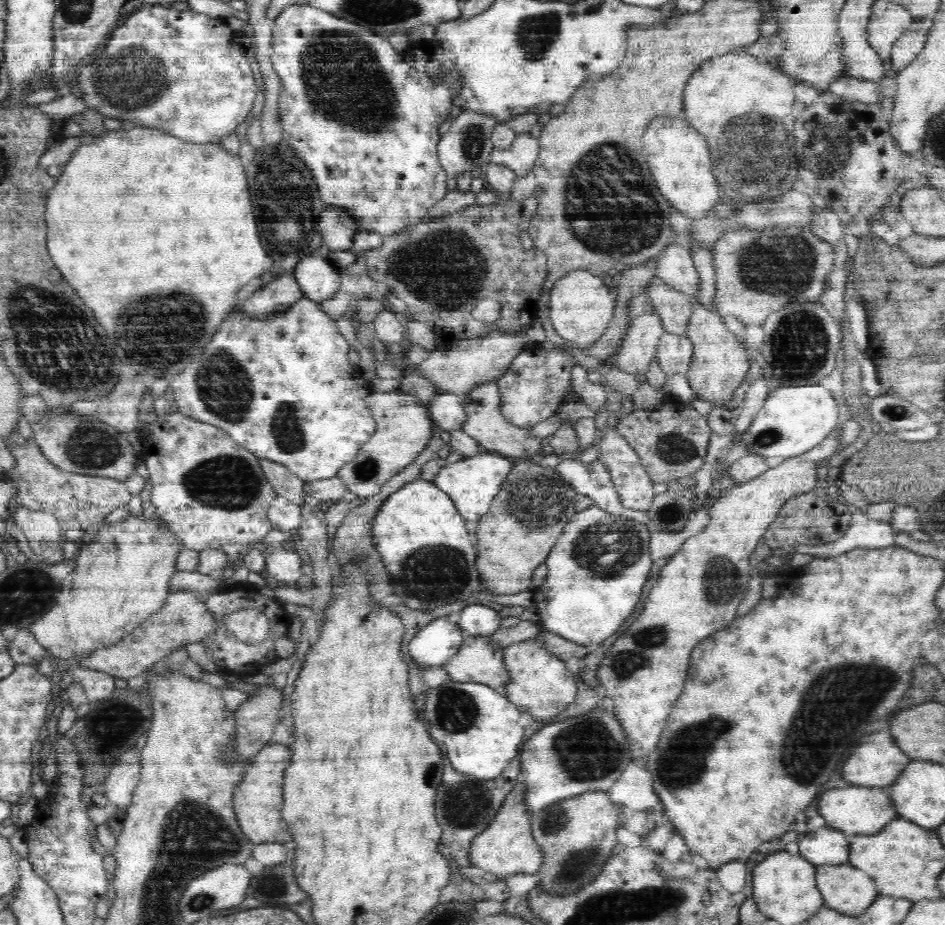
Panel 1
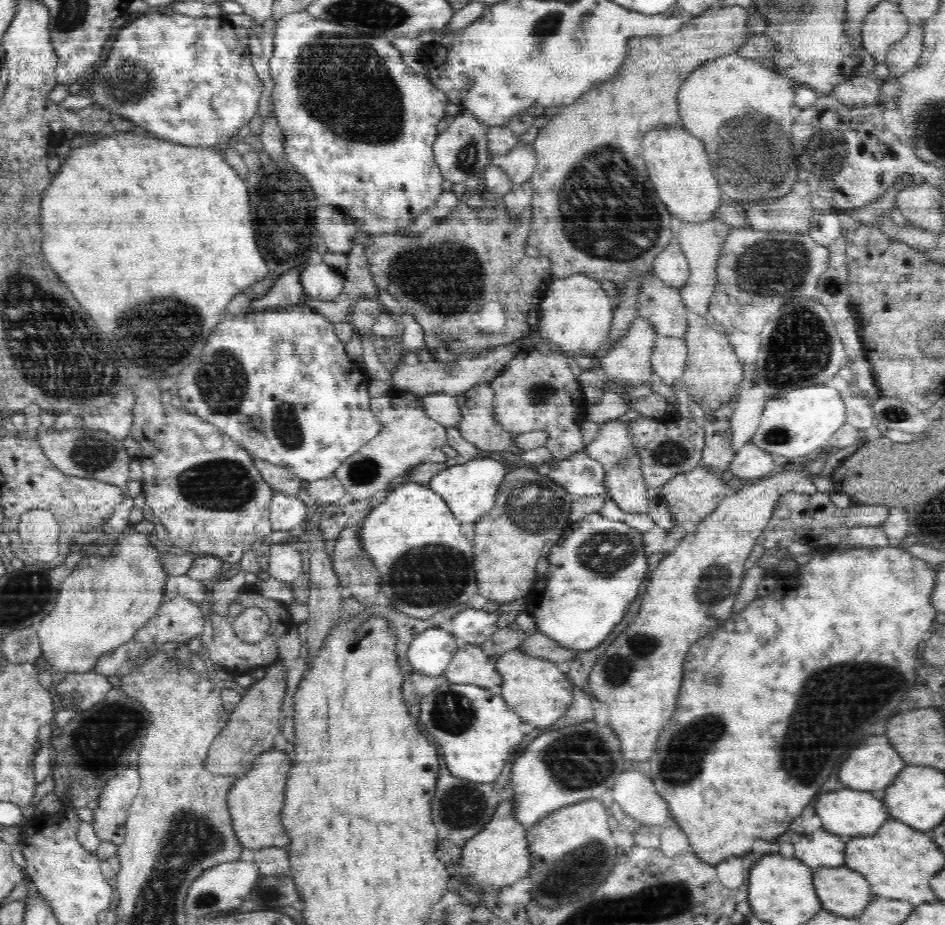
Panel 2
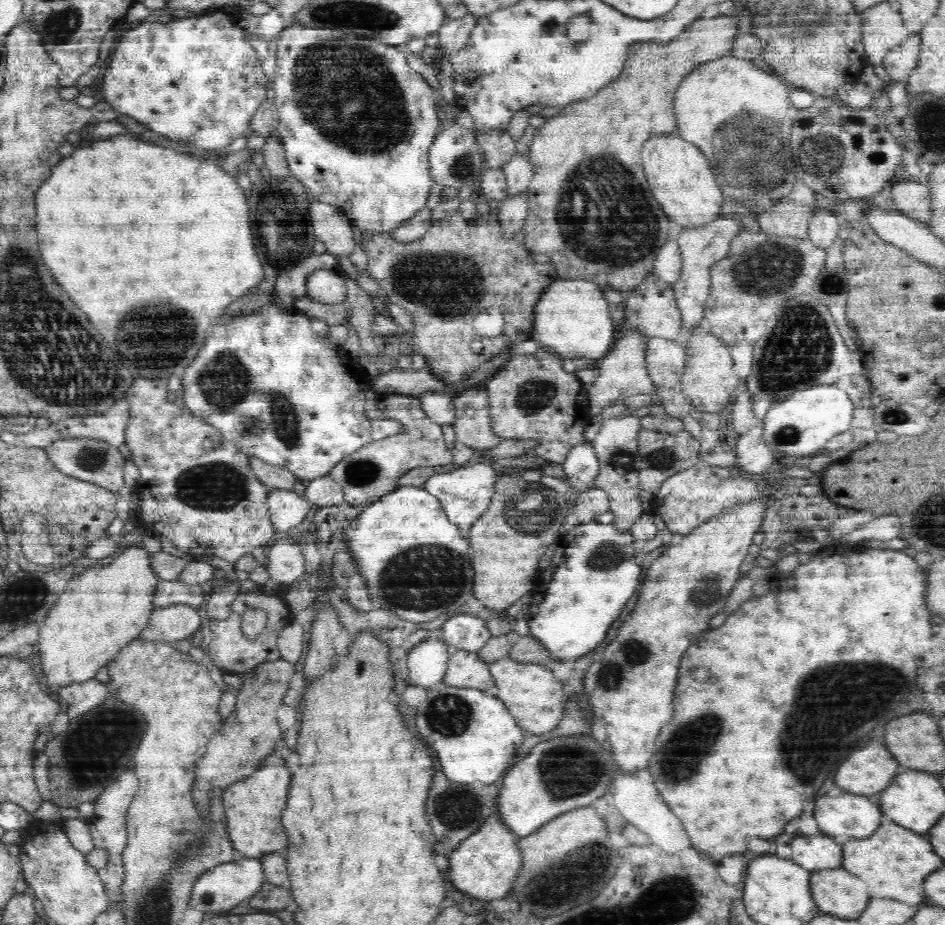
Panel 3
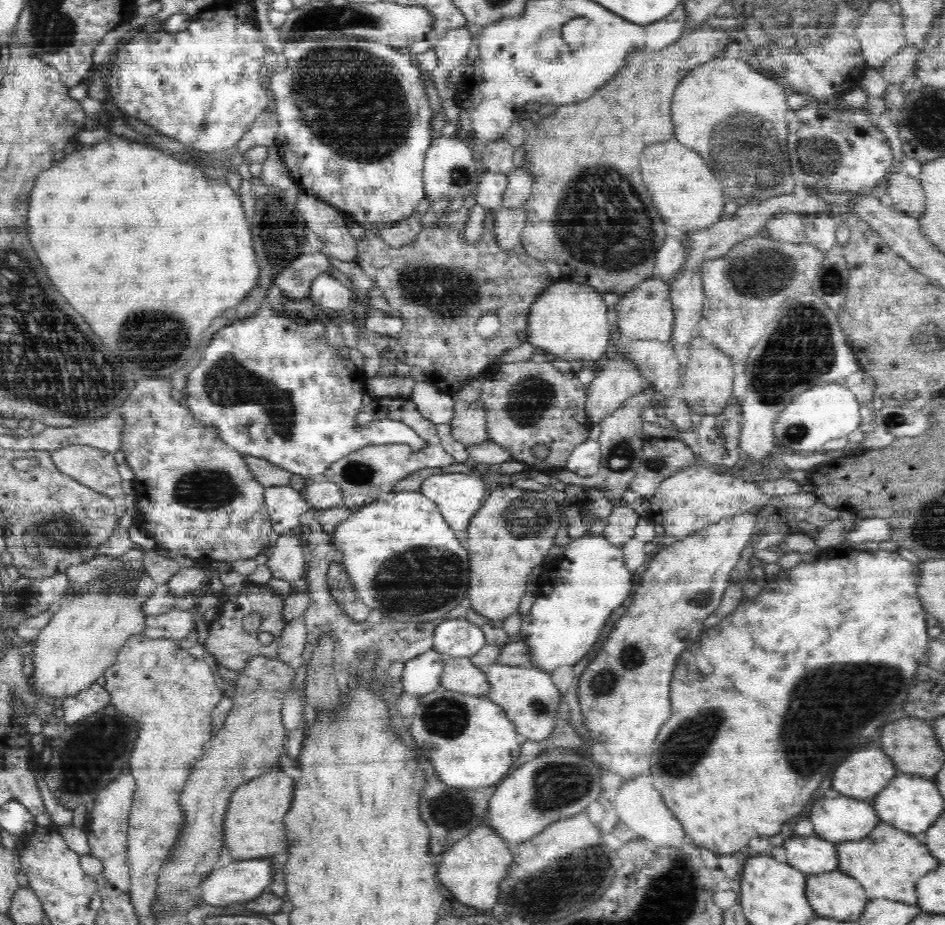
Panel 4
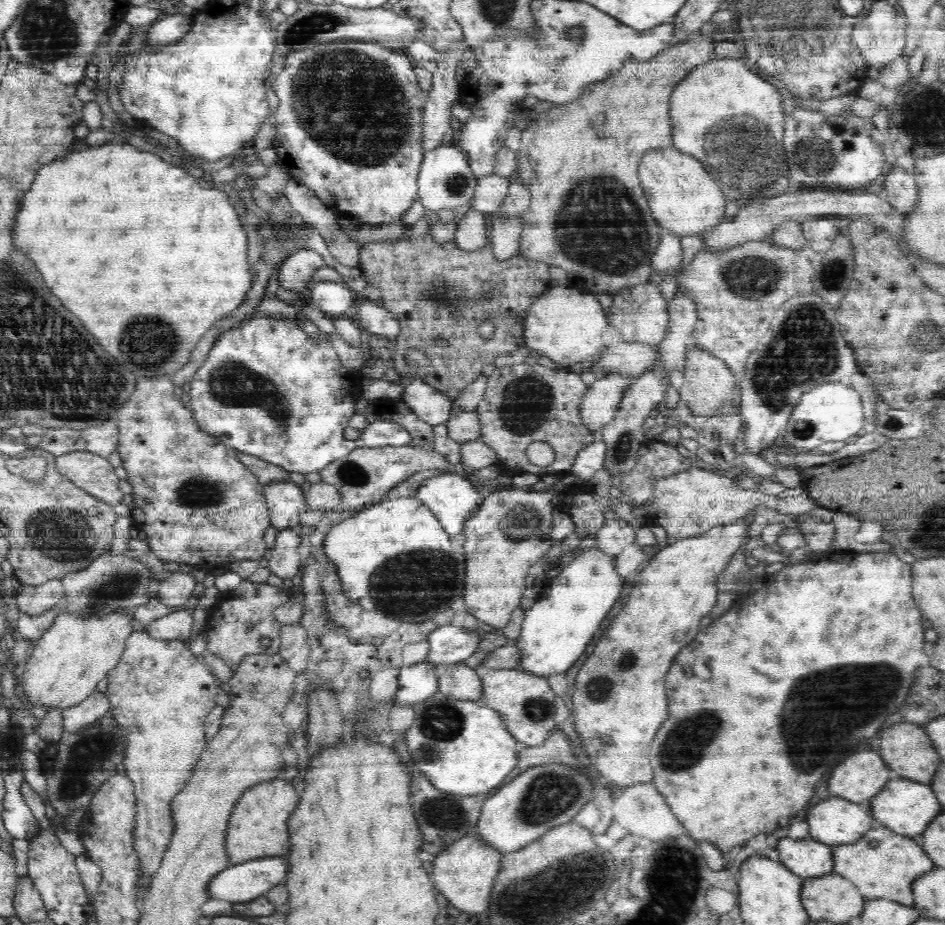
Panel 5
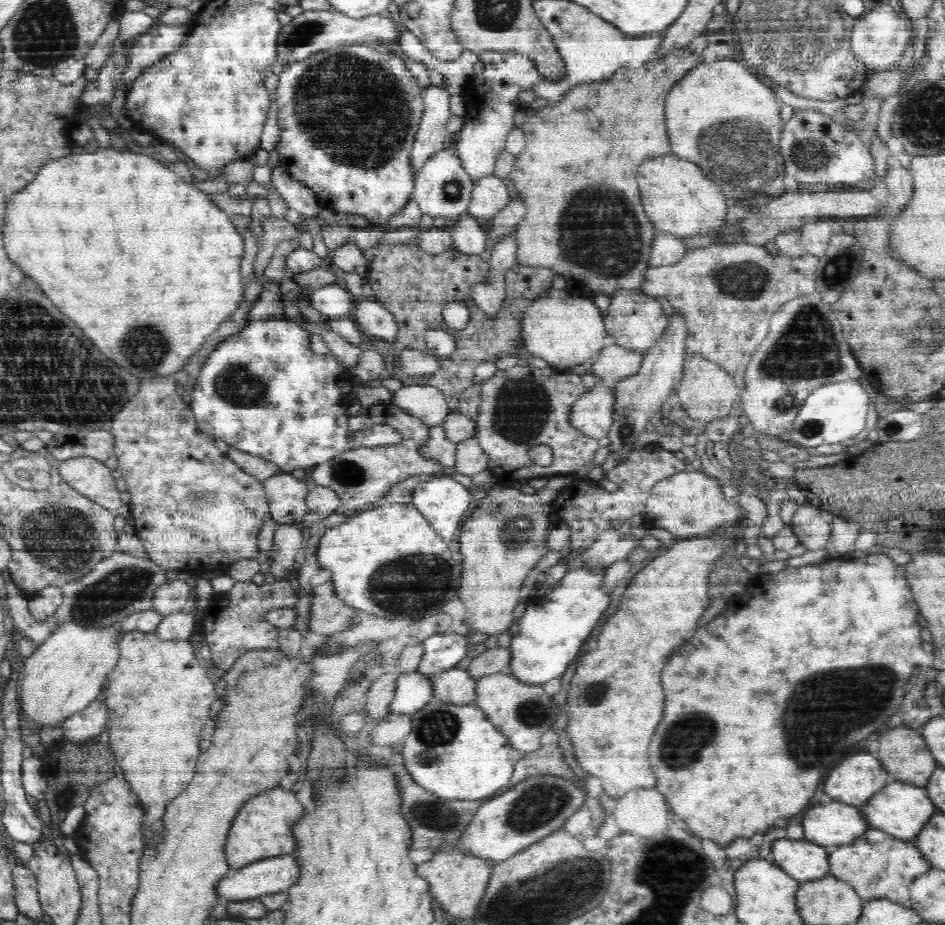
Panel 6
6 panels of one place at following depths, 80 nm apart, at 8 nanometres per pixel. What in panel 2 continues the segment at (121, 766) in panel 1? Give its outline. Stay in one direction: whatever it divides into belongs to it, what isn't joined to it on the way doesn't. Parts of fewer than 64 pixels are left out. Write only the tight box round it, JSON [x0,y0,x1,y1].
[91,767,140,847]

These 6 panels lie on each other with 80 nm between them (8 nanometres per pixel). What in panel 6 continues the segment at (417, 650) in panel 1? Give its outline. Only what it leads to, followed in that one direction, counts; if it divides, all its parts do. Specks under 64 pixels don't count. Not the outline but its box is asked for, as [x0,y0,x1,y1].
[389,673,433,714]

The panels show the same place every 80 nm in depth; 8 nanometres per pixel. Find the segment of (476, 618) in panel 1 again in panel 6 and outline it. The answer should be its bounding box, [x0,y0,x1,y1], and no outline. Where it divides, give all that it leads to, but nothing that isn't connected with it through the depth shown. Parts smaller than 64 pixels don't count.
[417,629,470,678]

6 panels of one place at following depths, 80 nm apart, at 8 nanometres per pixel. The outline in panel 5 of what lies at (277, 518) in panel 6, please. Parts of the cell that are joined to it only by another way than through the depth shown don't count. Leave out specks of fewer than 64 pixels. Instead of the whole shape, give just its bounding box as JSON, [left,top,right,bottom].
[264,480,309,532]

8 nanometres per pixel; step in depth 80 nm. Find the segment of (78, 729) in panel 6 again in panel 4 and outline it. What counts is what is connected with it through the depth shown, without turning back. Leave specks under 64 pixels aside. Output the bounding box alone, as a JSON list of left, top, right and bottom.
[59,683,111,727]

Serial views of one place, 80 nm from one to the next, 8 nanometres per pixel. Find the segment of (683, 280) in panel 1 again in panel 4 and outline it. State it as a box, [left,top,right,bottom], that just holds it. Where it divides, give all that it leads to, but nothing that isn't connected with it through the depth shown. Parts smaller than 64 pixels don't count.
[655,236,684,281]

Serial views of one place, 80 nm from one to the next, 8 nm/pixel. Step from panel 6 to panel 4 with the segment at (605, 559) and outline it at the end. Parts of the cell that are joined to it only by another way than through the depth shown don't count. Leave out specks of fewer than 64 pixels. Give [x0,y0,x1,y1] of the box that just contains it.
[603,500,640,547]

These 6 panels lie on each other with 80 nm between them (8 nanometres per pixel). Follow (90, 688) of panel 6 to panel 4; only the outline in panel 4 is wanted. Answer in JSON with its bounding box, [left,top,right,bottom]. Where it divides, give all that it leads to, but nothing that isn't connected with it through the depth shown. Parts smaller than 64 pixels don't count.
[32,584,147,700]

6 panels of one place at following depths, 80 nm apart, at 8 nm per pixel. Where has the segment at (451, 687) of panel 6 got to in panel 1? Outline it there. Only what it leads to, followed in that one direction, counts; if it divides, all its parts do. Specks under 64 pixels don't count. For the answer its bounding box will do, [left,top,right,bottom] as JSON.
[444,634,511,691]

